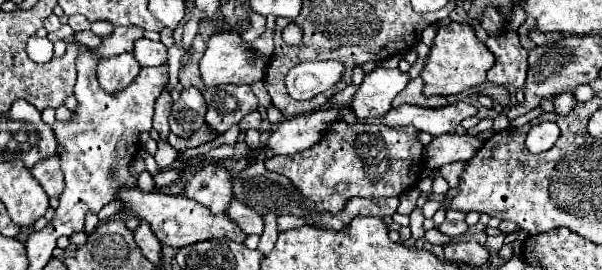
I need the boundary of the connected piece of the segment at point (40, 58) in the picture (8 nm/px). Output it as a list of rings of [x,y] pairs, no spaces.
[[[33,35],[27,41],[28,56],[36,63],[47,63],[54,56],[53,43],[47,37]]]

